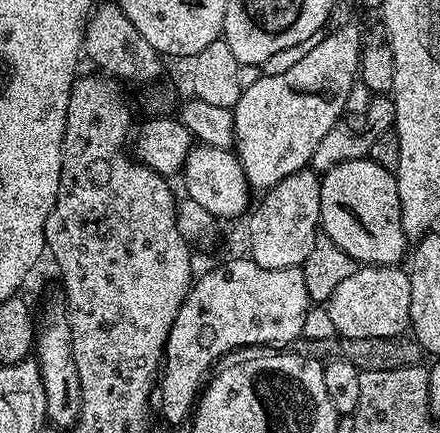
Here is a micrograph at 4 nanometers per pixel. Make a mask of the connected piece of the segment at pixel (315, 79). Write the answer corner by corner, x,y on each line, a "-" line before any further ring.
349,23
326,39
318,38
308,48
310,51
290,67
274,75
262,74
255,85
242,90
239,101
231,108
233,138
237,160
254,192
264,193
289,174
312,164
319,141
344,116
341,114
345,102
353,91
353,83
355,87
358,82
362,38
363,31

